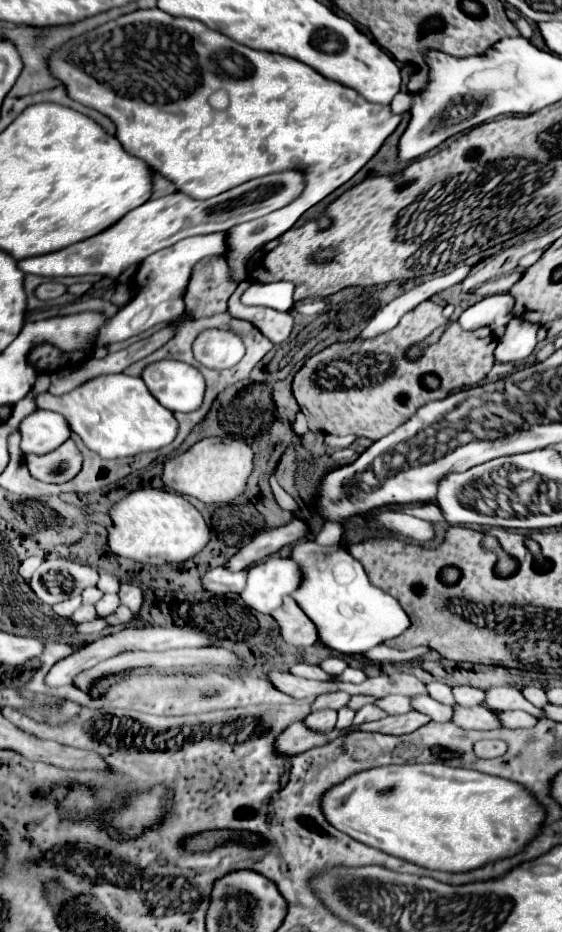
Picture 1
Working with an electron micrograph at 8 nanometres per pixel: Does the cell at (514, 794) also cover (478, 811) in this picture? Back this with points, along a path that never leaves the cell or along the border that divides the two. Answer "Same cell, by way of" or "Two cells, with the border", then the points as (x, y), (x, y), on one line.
Same cell, by way of (511, 792)

